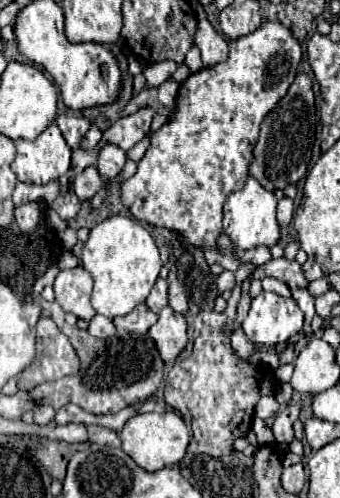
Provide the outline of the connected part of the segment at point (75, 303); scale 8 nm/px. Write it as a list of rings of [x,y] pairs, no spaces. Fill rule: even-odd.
[[[77,265],[75,269],[63,269],[55,277],[53,283],[57,303],[63,307],[63,311],[73,313],[79,319],[91,321],[95,315],[95,309],[89,303],[91,289],[93,289],[93,279],[91,275]]]

